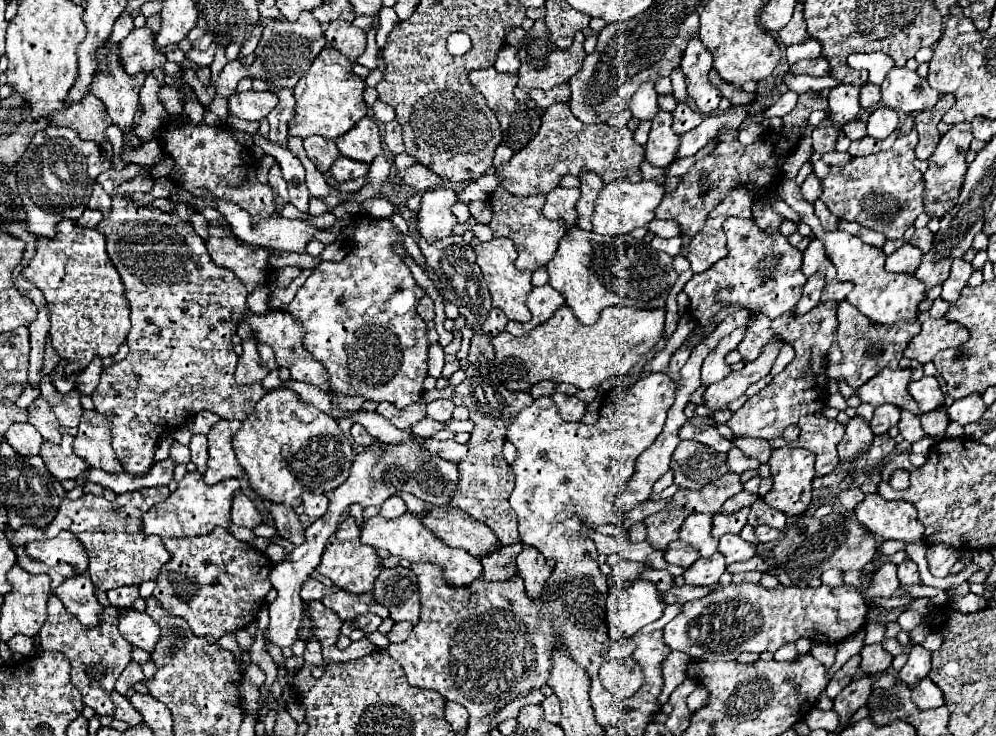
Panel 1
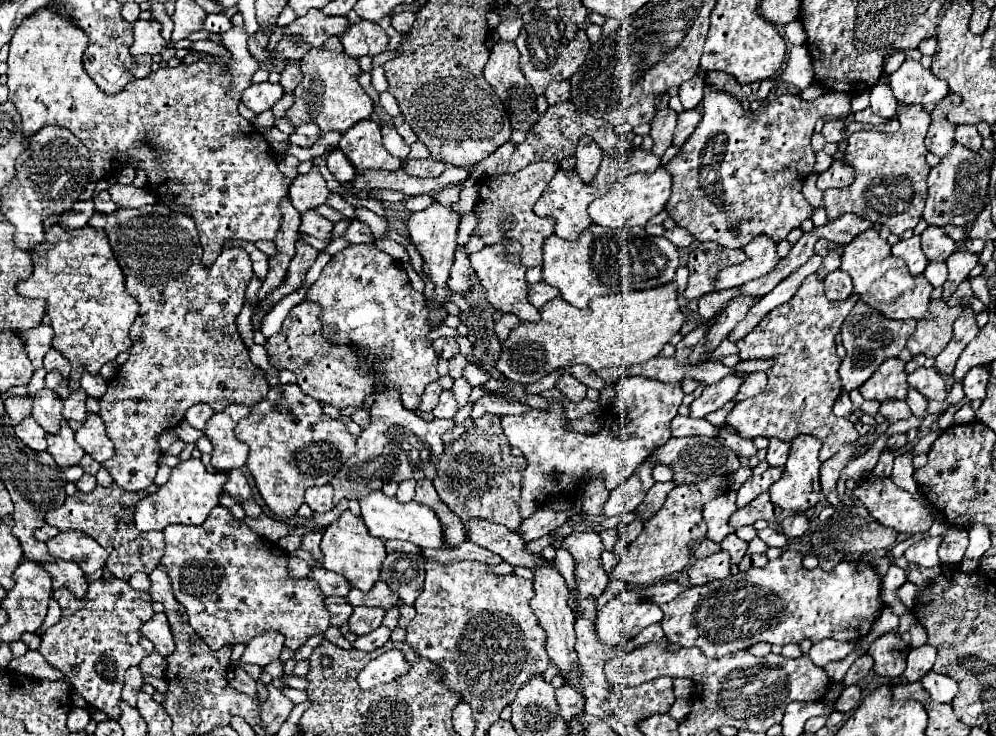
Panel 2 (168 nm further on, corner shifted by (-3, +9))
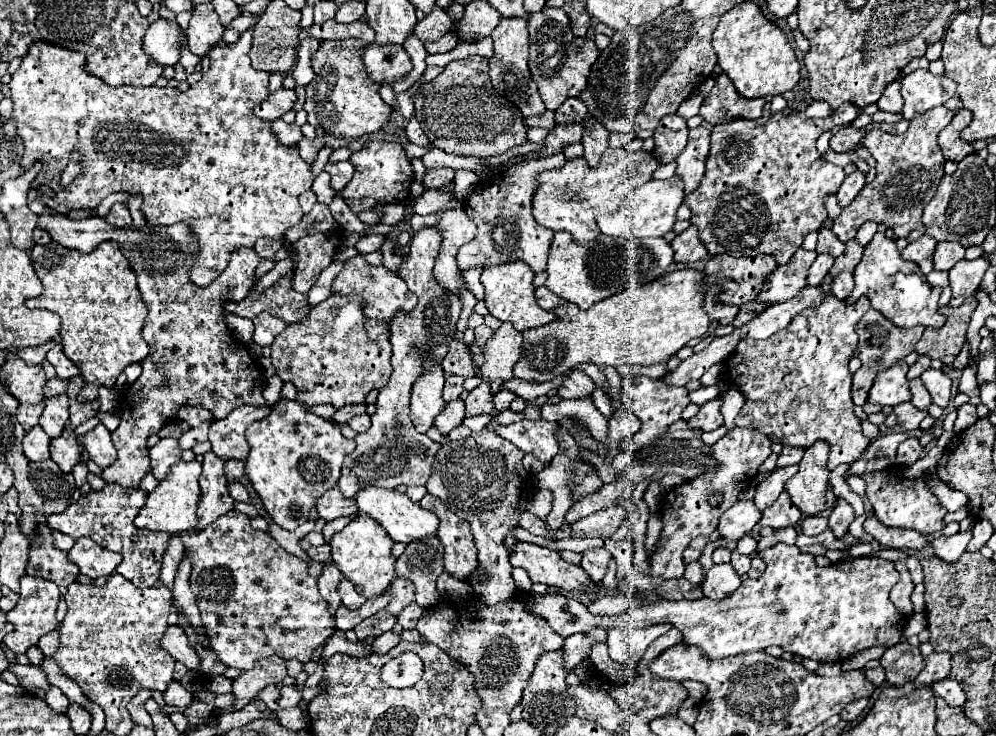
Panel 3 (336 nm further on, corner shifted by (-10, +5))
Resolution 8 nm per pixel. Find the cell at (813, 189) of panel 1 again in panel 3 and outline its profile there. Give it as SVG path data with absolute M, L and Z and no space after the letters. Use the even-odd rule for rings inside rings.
M855 170L853 174L845 176L845 180L843 180L843 184L841 184L839 192L837 192L839 204L841 204L843 208L845 208L845 206L849 206L849 204L853 202L853 198L861 192L861 188L863 188L863 186L865 186L865 174L863 174L863 172Z

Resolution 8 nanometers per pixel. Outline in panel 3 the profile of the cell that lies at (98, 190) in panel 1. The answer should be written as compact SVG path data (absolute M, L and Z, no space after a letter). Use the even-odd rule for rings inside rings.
M113 204L109 216L105 218L115 228L129 228L131 226L131 214L125 204Z

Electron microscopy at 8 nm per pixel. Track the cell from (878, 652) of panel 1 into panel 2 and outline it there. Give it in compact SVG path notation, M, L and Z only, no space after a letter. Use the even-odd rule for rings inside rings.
M884 634L868 648L868 654L874 658L874 672L890 678L896 678L904 672L908 652L908 646L898 634Z

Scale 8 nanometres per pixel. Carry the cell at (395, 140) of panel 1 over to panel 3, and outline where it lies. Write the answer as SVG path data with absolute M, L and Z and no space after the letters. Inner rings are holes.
M415 118L409 120L409 124L407 124L407 128L405 128L405 136L407 136L407 140L411 140L411 142L415 142L415 144L419 144L419 146L427 146L427 144L429 144L427 134L421 130L421 124L419 124Z

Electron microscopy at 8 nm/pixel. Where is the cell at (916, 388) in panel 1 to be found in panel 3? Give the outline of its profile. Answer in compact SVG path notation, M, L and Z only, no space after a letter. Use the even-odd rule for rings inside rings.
M929 368L921 374L921 380L923 380L925 388L929 390L933 404L947 408L949 398L951 398L951 378L943 370Z

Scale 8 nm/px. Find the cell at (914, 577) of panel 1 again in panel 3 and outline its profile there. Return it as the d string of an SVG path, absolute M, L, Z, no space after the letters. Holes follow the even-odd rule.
M957 532L953 536L939 536L931 542L931 546L935 548L935 554L945 560L945 562L955 562L957 558L961 558L961 554L965 552L967 544L971 540L971 532Z

